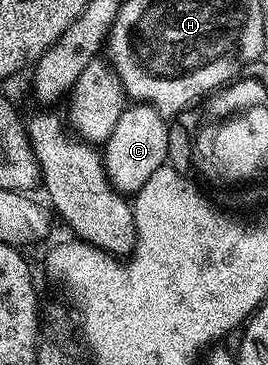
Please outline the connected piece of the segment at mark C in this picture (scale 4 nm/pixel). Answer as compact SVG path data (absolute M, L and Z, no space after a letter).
M130 104L123 109L120 120L116 120L116 128L112 128L112 136L108 136L104 144L106 174L119 194L137 194L140 188L144 188L144 184L148 184L148 176L152 176L152 172L167 165L166 153L170 150L170 130L166 126L169 126L167 119L152 106Z

